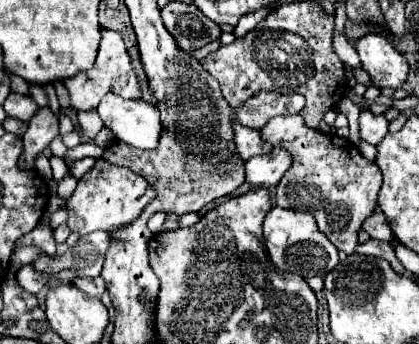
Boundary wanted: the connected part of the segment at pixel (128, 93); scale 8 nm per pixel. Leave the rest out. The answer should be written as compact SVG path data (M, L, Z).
M101 30L101 44L99 44L99 54L95 60L95 66L87 72L79 72L75 78L69 78L63 82L71 94L71 104L77 110L95 110L99 104L101 96L107 92L115 92L123 98L133 98L133 100L143 100L139 80L135 74L135 68L131 64L131 56L127 52L127 46L123 44L123 38L117 30Z

